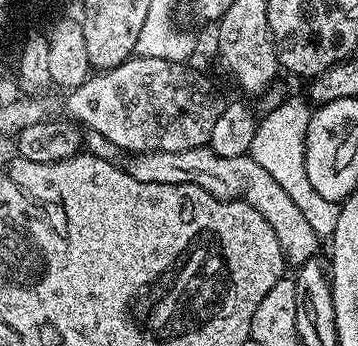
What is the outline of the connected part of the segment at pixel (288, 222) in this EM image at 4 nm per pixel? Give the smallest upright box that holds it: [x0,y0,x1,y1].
[128,145,320,269]

